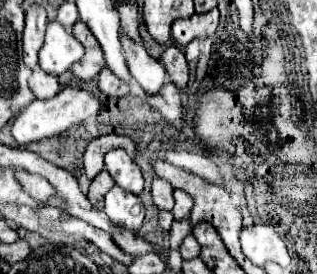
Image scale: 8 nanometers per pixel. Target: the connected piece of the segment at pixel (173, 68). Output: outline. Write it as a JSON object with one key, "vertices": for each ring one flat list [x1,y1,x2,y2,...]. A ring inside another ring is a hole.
{"vertices":[[169,46,163,54,161,54,161,62,171,78,171,82,177,88,185,88,189,82,189,64,185,60,185,54,177,48,177,46]]}

